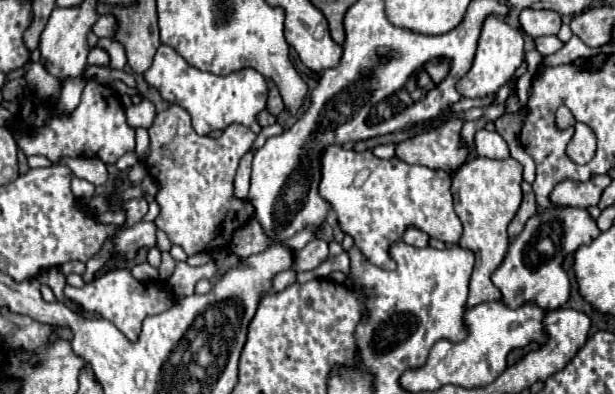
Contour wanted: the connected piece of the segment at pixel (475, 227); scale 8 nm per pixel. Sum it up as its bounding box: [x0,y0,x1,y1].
[453,157,523,307]

